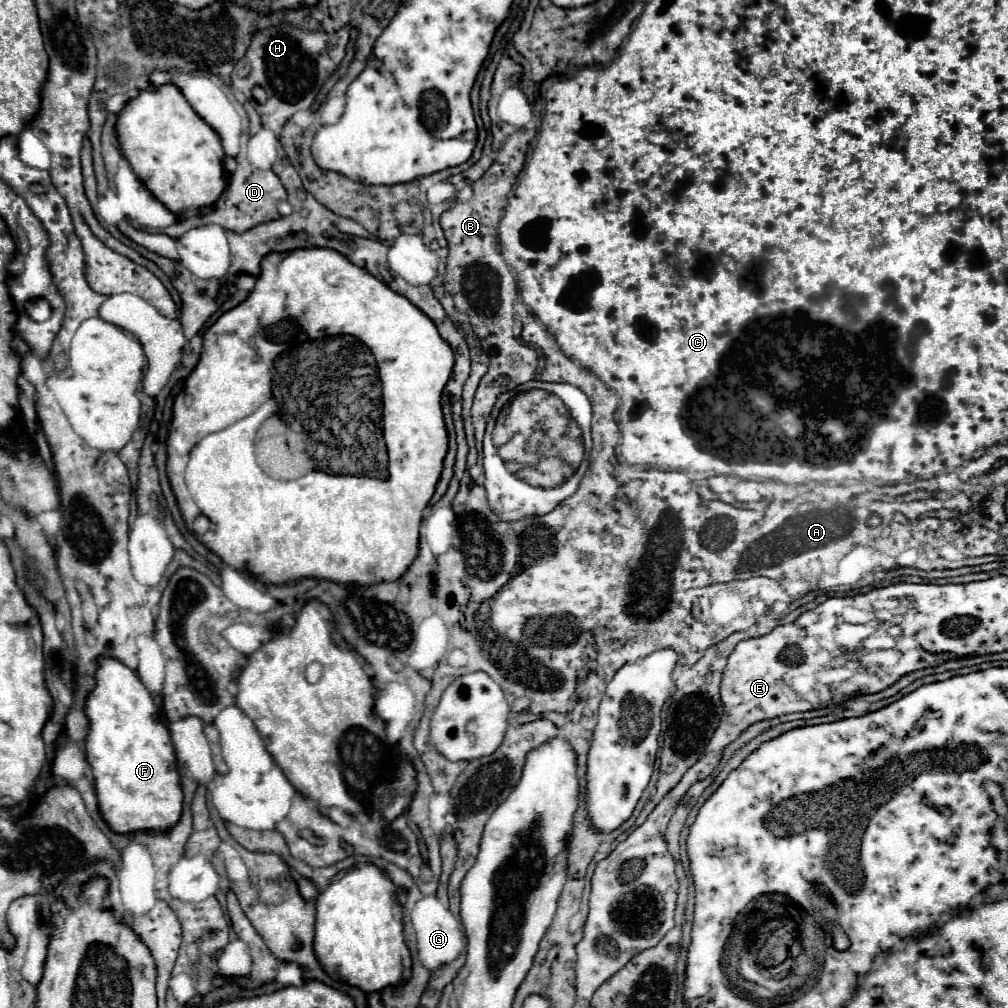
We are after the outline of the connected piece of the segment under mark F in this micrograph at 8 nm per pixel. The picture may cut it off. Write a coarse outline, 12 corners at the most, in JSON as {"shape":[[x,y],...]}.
{"shape":[[100,656],[84,740],[114,832],[164,830],[182,784],[140,676]]}

